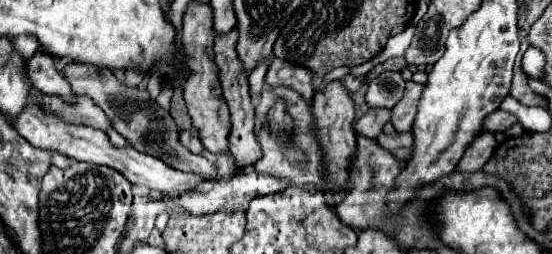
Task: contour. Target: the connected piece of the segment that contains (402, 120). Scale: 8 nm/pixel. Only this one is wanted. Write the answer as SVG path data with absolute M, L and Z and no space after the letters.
M406 82L406 90L402 100L392 108L392 126L396 128L396 132L410 132L412 128L412 120L416 116L416 104L420 100L420 92L422 92L422 84L414 84L414 82Z

